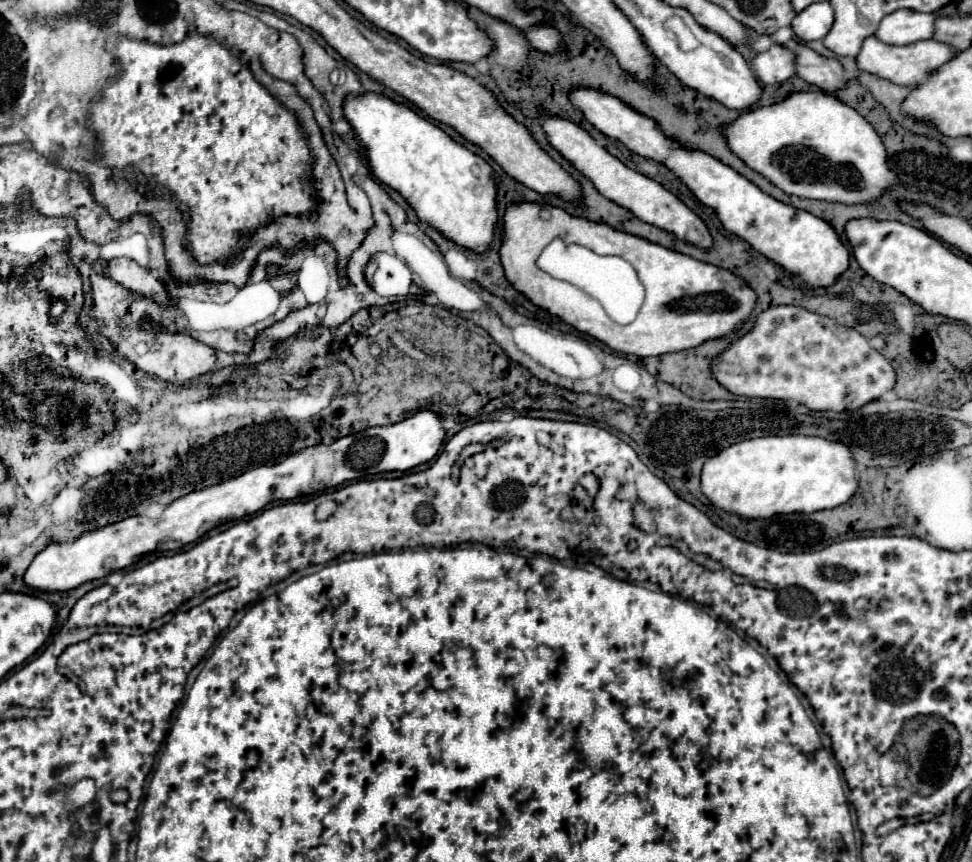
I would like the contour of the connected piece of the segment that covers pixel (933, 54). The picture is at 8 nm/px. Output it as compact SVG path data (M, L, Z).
M868 37L856 57L858 61L858 67L866 73L872 73L876 77L882 77L882 79L888 79L896 85L906 85L906 87L916 87L920 83L924 83L924 79L936 71L936 67L948 63L948 59L956 57L956 53L952 51L952 47L948 47L946 43L940 43L940 41L918 41L918 43L912 43L912 45L906 45L906 47L896 47L896 45L886 45L882 41L878 41L876 37Z

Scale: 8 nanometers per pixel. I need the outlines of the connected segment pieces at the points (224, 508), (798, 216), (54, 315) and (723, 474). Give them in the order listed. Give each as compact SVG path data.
M418 411L396 425L370 427L366 431L336 439L330 445L306 447L282 463L260 465L224 483L206 487L202 491L192 491L170 503L158 519L136 515L120 523L100 527L100 531L86 531L76 541L52 543L34 557L24 573L24 583L30 589L46 593L68 591L86 581L102 579L112 571L124 569L140 555L178 551L184 545L204 537L210 529L252 515L272 501L292 501L296 497L336 487L344 481L364 479L368 475L386 471L410 471L436 457L444 435L444 419L438 413Z
M576 89L572 91L570 101L598 131L622 141L630 151L660 161L668 169L672 169L704 205L716 211L718 219L730 233L748 241L758 253L782 265L784 271L800 277L808 287L828 287L848 269L850 253L832 225L824 219L776 201L774 197L760 191L746 177L736 173L732 167L720 163L708 153L682 149L676 141L668 139L652 119L636 113L612 95L596 89Z
M48 295L48 303L50 303L50 311L48 311L48 317L50 317L50 323L58 323L60 321L60 317L64 315L64 311L66 311L66 301L64 299L60 299L60 297L52 297L52 295Z
M808 435L748 439L710 457L702 469L702 493L716 507L746 519L834 509L848 503L856 489L858 477L852 451L844 443Z

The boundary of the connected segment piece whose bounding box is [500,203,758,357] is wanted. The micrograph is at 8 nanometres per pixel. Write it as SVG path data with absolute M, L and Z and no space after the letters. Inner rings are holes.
M520 203L508 207L504 215L504 243L500 247L500 257L508 281L534 305L558 315L574 329L606 343L610 349L638 357L682 351L698 347L708 339L728 337L736 327L742 327L748 321L758 301L756 291L728 269L702 263L678 251L668 251L646 239L636 239L636 235L624 235L604 223L572 217L564 209L552 205L542 207L536 203ZM554 239L562 239L566 245L584 245L598 255L622 257L636 269L646 297L630 325L616 325L592 297L566 281L556 283L554 277L536 265L544 247Z

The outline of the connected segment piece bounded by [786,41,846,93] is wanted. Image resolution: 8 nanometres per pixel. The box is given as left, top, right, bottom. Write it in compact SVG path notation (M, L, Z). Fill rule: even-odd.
M788 41L786 45L798 53L798 61L796 61L798 73L796 75L802 77L806 83L816 85L818 89L822 89L826 93L836 93L838 89L846 87L844 67L840 61L822 57L816 51L812 51L806 45L796 43L796 41Z

